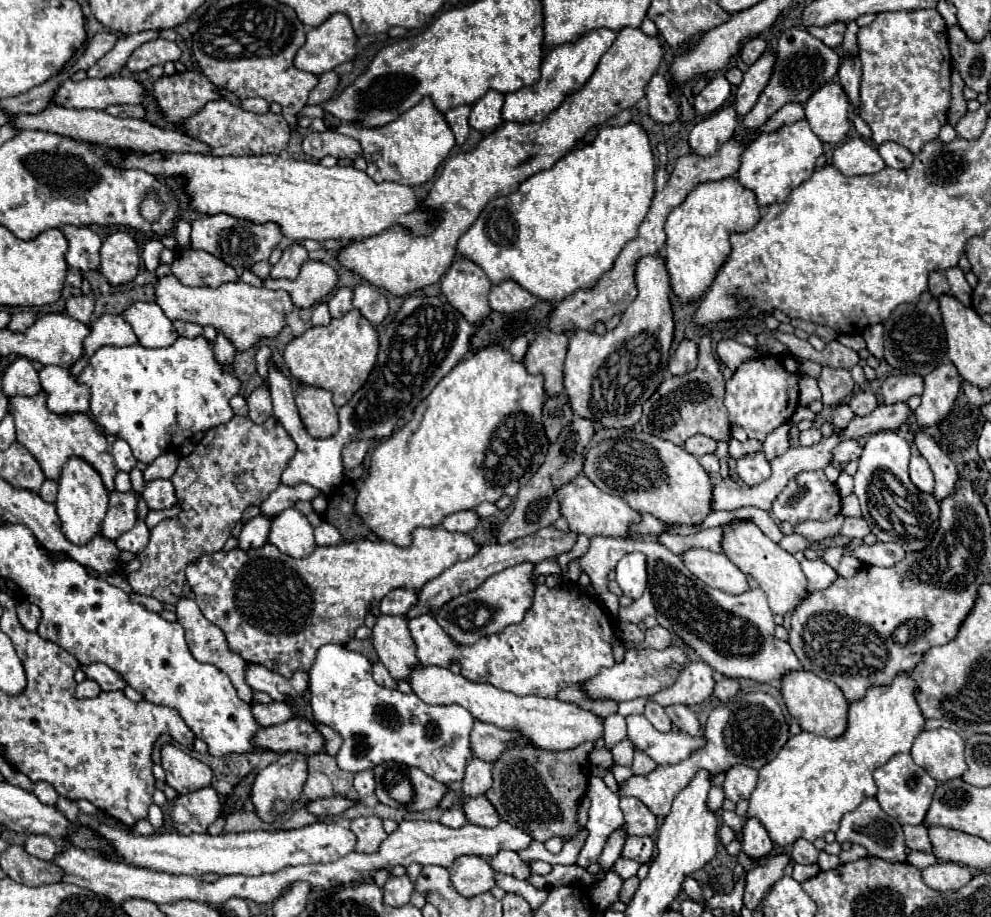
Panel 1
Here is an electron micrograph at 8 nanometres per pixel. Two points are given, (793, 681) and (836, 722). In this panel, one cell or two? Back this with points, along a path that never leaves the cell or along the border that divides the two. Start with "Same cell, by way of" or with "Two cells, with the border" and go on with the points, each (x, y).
Same cell, by way of (812, 705)

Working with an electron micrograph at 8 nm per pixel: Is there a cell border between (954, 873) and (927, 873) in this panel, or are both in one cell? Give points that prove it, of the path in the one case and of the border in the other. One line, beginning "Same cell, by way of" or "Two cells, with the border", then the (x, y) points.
Same cell, by way of (948, 870)

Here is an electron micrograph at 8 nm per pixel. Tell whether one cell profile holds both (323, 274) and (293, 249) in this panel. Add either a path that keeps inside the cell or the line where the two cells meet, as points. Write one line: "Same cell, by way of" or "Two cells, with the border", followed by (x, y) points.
Two cells, with the border (269, 277), (273, 279), (297, 278), (298, 274), (300, 273), (300, 268), (302, 267), (302, 264), (304, 264), (304, 262), (307, 262), (309, 259)

